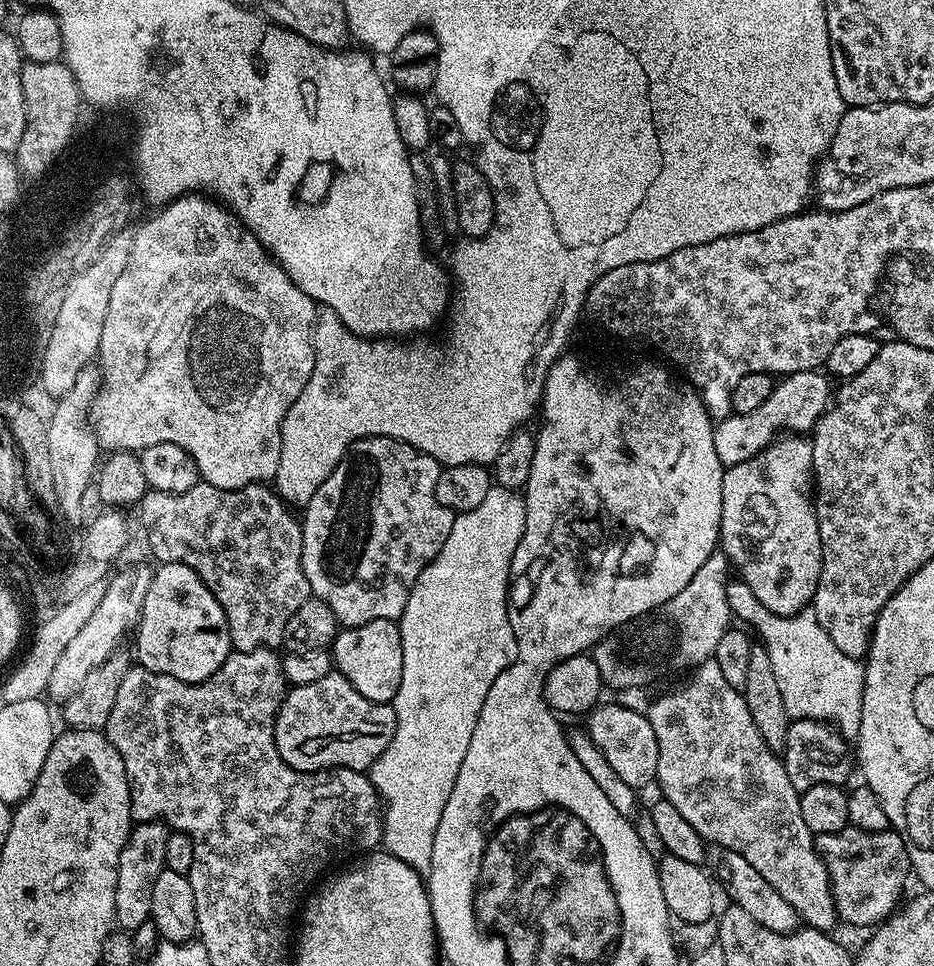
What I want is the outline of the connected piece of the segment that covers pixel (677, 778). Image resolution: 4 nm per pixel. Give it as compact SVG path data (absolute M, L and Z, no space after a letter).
M715 658L702 661L688 677L681 688L664 692L657 700L655 697L646 713L650 726L654 726L654 738L658 738L655 783L664 791L663 799L674 806L678 814L687 816L690 826L694 826L709 845L742 854L778 894L788 898L796 888L797 897L792 905L801 921L809 924L809 929L832 930L838 924L838 917L828 871L816 850L814 834L802 819L800 793L790 786L783 759L766 746L762 734L758 734L758 726L754 726L754 718L750 718L750 710L746 710L743 691L726 682Z

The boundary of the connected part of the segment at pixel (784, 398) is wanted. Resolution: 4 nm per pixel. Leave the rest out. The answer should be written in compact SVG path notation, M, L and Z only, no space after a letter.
M823 371L790 372L781 380L784 381L781 384L779 381L773 387L770 398L766 398L766 402L762 402L758 410L750 410L750 414L733 412L731 416L724 417L713 427L714 451L718 453L718 458L725 466L744 464L748 460L753 460L762 449L777 439L781 430L787 430L792 434L811 433L820 417L828 411L834 396L834 388L833 385L828 385L829 377Z

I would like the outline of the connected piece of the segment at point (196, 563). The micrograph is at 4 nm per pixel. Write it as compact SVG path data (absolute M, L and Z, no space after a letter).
M199 482L192 489L186 490L185 493L170 494L150 490L140 499L138 511L140 511L140 520L144 523L144 532L148 535L148 548L157 556L155 559L162 564L182 562L186 566L190 566L190 570L194 570L194 574L198 574L198 578L202 578L202 582L206 582L210 594L214 594L214 598L218 598L222 610L226 614L226 622L228 623L230 638L232 639L232 646L235 651L253 652L259 648L275 649L283 641L286 622L290 622L294 610L298 610L298 606L302 606L302 602L310 599L312 596L312 587L310 586L310 582L306 582L306 574L302 570L301 521L297 517L295 520L288 513L291 512L289 505L285 504L271 487L264 484L248 484L244 488L222 490L218 486L210 486L209 484Z

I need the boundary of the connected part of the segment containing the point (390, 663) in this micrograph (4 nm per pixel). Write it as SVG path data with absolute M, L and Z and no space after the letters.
M378 618L357 628L337 631L330 645L335 671L340 672L370 702L391 704L398 694L398 682L402 680L402 634L397 621Z

